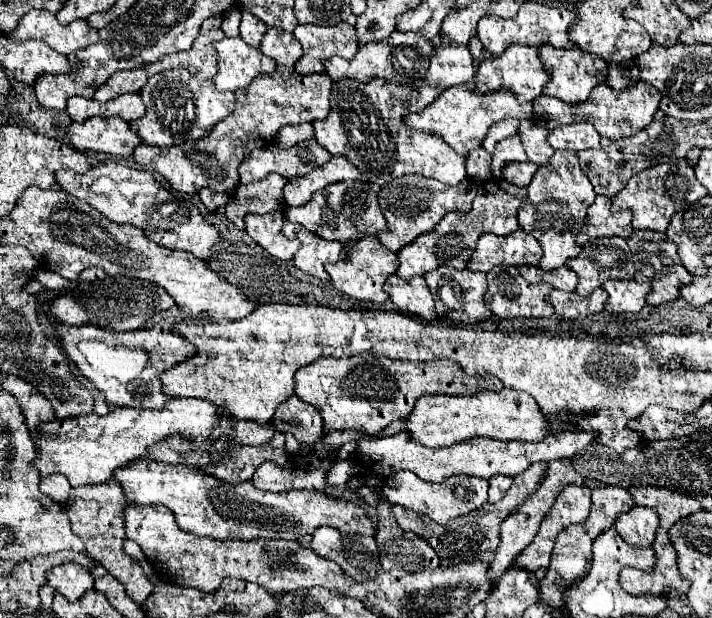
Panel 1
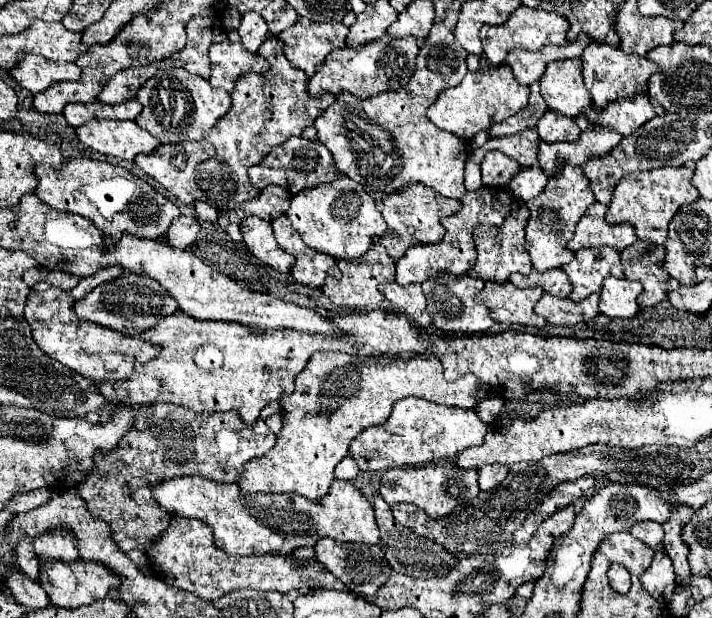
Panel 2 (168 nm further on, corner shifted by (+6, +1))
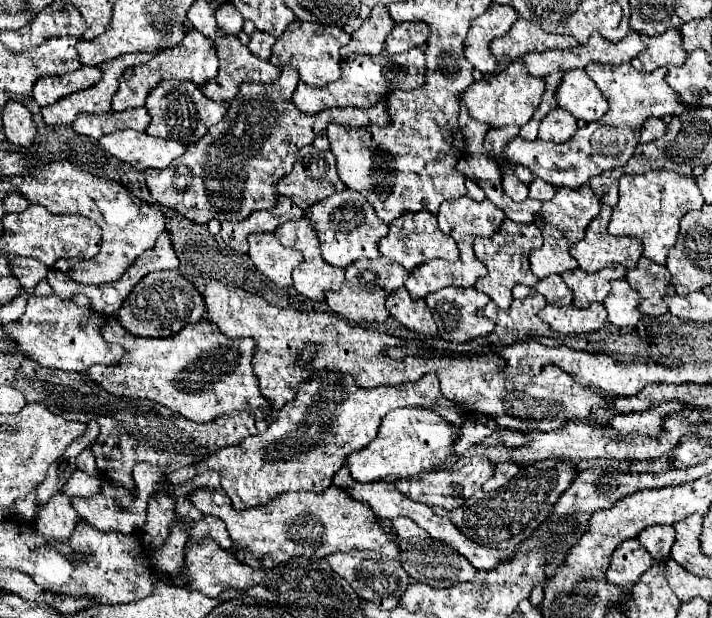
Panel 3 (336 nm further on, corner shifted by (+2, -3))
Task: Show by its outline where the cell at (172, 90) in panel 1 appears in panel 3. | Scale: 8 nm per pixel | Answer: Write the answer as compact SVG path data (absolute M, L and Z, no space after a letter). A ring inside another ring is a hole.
M168 80L162 82L146 100L148 114L152 116L150 126L146 128L146 134L160 136L166 140L176 140L182 144L192 144L198 138L202 138L210 126L214 126L228 110L228 102L214 102L202 94L200 88L192 82L182 80Z

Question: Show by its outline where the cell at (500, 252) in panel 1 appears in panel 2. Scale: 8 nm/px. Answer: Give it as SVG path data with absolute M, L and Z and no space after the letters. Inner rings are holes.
M514 200L512 212L510 216L504 220L502 226L478 226L474 230L474 244L476 244L476 262L474 266L468 270L468 274L472 278L482 278L482 280L494 280L494 282L504 282L510 278L510 274L520 272L520 274L530 274L532 272L532 262L530 256L524 248L524 226L526 226L526 218L528 218L528 208L524 202Z

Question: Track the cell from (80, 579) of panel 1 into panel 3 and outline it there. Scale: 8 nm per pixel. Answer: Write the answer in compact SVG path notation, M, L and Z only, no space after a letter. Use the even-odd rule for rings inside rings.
M54 494L46 504L38 508L36 514L36 528L40 534L46 536L48 542L64 542L74 532L74 526L78 522L76 510L70 506L70 498L64 494Z

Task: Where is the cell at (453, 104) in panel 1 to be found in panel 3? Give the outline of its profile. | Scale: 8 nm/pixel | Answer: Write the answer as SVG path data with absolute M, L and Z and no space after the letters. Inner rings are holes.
M522 58L516 60L516 70L504 70L500 74L492 74L482 78L480 82L474 82L466 92L462 92L462 100L476 120L488 122L492 126L506 126L506 124L518 124L524 126L534 110L538 108L542 94L544 94L544 78L534 78L532 74L526 74L526 66L522 66Z

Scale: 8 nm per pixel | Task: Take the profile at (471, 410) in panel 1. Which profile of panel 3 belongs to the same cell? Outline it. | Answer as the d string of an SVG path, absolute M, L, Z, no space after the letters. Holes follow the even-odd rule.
M398 408L382 418L378 436L360 452L354 452L346 458L346 466L352 472L352 478L358 482L376 482L376 480L398 480L412 478L420 472L430 472L442 466L452 454L454 440L460 436L458 428L448 424L442 416L426 408Z

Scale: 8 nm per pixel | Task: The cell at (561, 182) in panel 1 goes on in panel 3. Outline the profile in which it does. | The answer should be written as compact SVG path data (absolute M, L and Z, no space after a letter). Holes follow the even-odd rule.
M588 184L580 186L578 190L558 188L556 196L550 202L542 202L542 210L538 212L538 218L534 220L534 224L542 230L544 246L530 254L530 270L538 276L538 280L578 268L578 262L570 256L570 246L584 238L586 226L592 222L592 218L598 212L600 212L600 200L594 196Z

